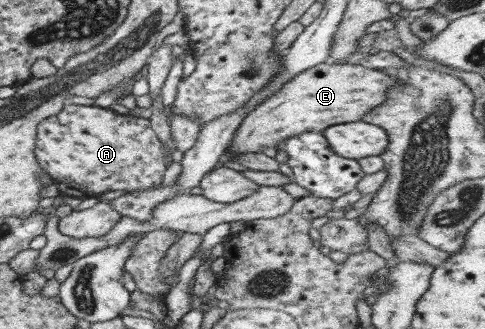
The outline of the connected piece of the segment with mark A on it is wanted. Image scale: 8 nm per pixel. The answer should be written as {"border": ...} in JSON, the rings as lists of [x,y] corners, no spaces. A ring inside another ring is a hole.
{"border":[[[65,105],[59,115],[43,119],[37,128],[35,158],[39,168],[50,175],[61,196],[89,198],[107,191],[153,189],[163,181],[168,168],[166,149],[151,128],[150,120],[131,115],[119,115],[111,109],[89,105]]]}

